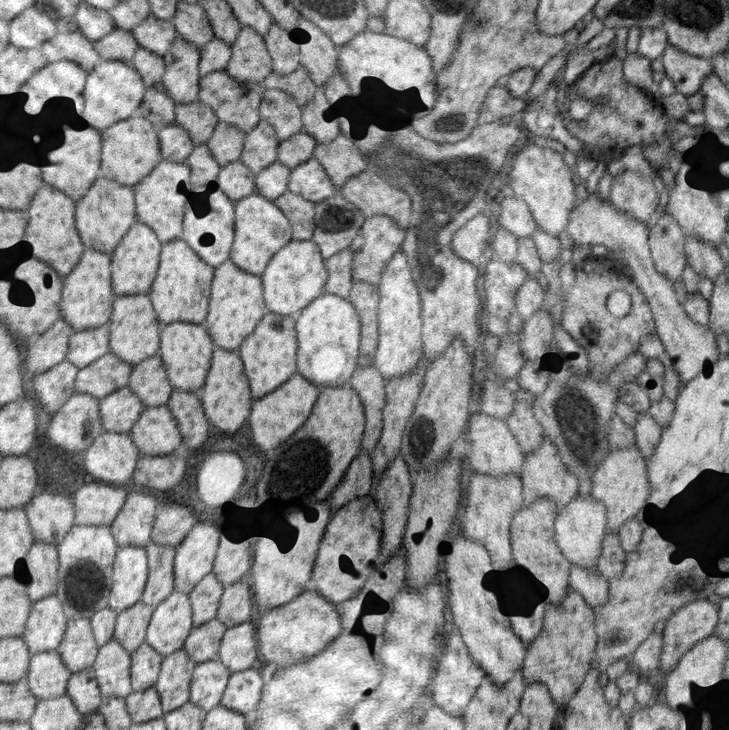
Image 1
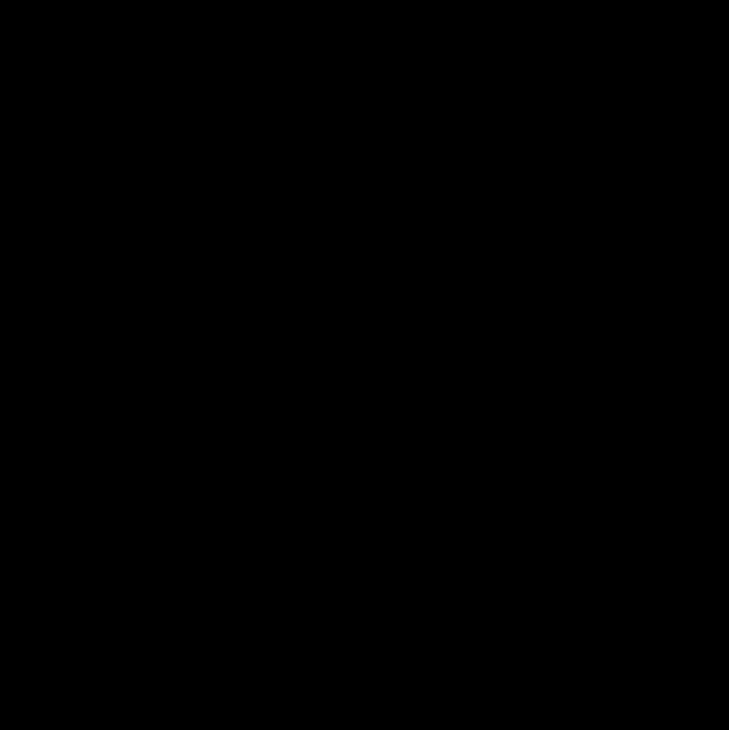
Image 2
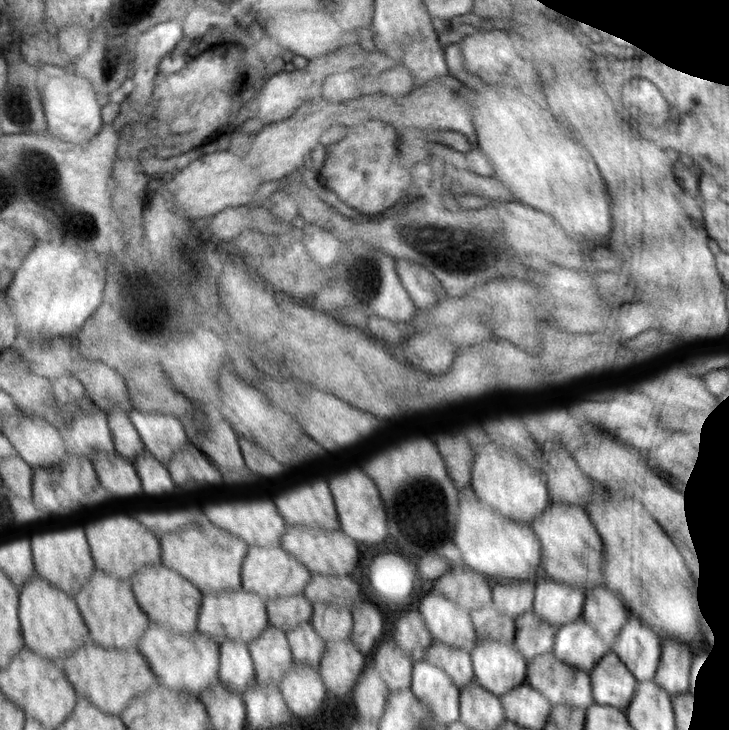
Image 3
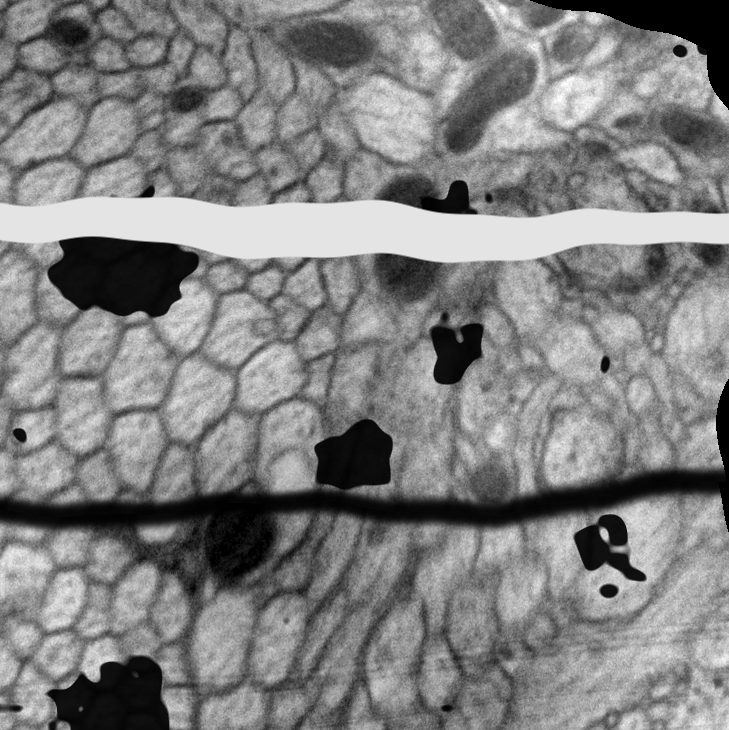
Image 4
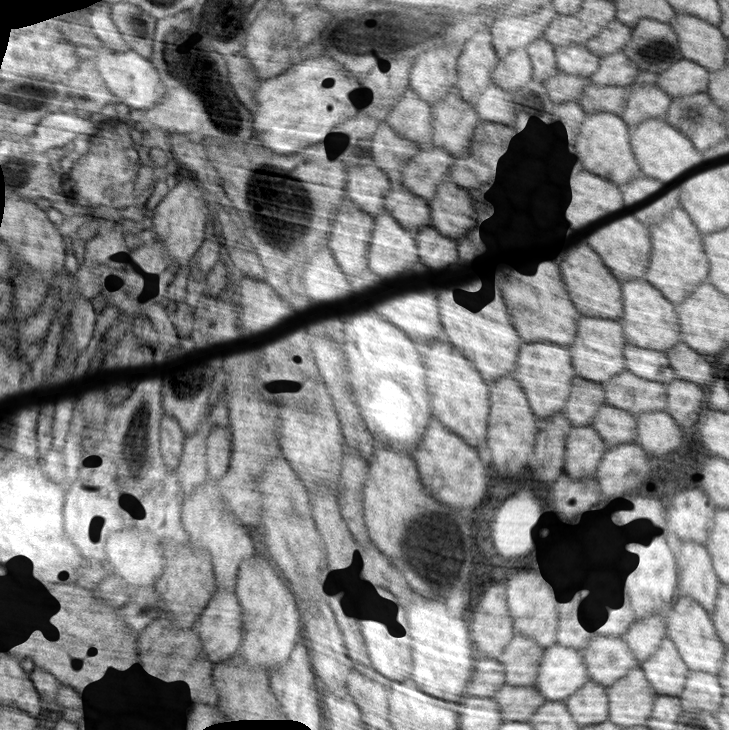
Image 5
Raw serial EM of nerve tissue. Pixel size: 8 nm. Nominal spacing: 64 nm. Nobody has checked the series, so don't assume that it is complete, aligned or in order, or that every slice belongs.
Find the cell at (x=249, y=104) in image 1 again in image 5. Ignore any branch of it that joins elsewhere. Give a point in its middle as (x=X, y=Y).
(x=495, y=149)

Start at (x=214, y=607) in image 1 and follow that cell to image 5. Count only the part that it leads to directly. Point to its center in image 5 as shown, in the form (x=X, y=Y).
(x=522, y=659)

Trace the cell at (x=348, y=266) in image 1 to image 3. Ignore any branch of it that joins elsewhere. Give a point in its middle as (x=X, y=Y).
(x=255, y=458)

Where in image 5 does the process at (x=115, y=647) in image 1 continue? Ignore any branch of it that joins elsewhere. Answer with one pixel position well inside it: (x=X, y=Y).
(x=631, y=699)

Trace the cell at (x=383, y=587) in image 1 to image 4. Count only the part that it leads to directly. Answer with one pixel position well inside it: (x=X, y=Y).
(x=287, y=706)

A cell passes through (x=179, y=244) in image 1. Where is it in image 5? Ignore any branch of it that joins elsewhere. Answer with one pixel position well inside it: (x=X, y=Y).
(x=540, y=306)

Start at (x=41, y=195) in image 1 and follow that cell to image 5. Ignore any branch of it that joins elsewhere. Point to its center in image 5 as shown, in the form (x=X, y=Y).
(x=679, y=266)

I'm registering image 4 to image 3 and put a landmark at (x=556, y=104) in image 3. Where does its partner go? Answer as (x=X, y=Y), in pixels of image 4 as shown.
(x=692, y=556)

